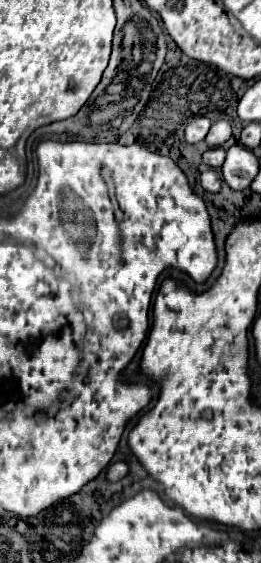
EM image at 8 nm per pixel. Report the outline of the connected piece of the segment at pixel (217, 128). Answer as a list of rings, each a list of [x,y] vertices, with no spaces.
[[[216,121],[210,127],[210,133],[206,137],[208,147],[220,147],[224,141],[228,141],[232,137],[232,127],[228,121]]]

